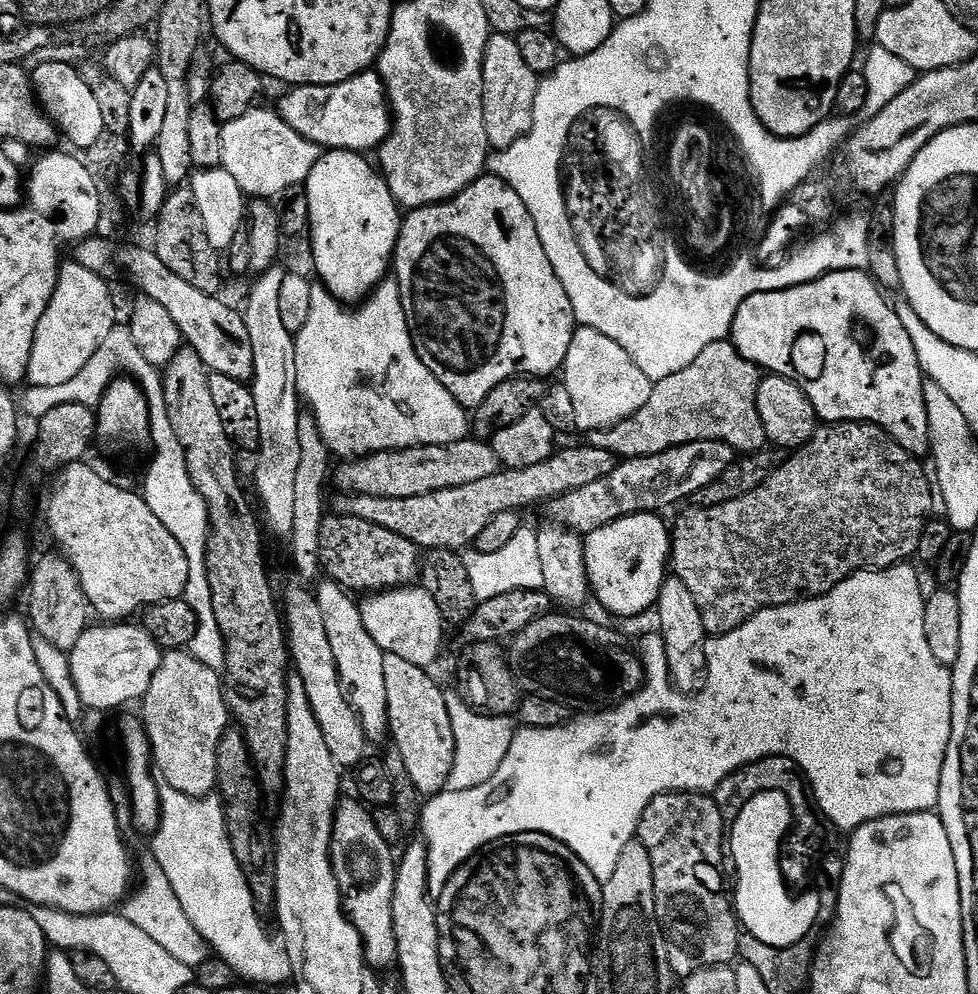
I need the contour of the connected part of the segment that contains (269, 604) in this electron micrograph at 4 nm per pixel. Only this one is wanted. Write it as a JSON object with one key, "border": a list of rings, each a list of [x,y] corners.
{"border":[[[181,346],[177,350],[177,352],[174,354],[172,360],[169,361],[168,364],[165,364],[162,368],[162,375],[163,375],[164,388],[165,388],[166,410],[169,411],[170,423],[172,426],[174,426],[174,433],[177,434],[178,441],[180,441],[180,443],[182,444],[182,450],[185,451],[186,466],[188,467],[188,473],[190,474],[190,478],[194,482],[194,486],[198,490],[198,494],[202,494],[202,498],[208,504],[208,531],[209,531],[209,534],[208,534],[208,545],[206,546],[206,566],[208,567],[208,581],[210,582],[210,594],[212,595],[212,605],[214,606],[214,617],[216,617],[216,619],[217,619],[218,628],[221,630],[222,638],[224,639],[224,642],[225,642],[225,664],[222,669],[222,679],[224,682],[224,697],[226,698],[226,702],[228,703],[228,710],[229,710],[231,719],[233,721],[235,721],[235,723],[238,725],[240,731],[244,733],[244,737],[246,738],[246,742],[248,743],[248,749],[250,750],[250,754],[252,755],[252,760],[256,764],[256,774],[260,778],[261,789],[263,789],[263,791],[268,794],[271,794],[271,792],[276,792],[276,794],[280,794],[280,793],[283,793],[283,791],[284,791],[284,785],[285,785],[284,767],[286,766],[286,750],[288,749],[288,727],[286,726],[286,706],[288,705],[288,678],[290,675],[288,667],[290,664],[290,657],[288,654],[288,643],[286,641],[286,629],[285,629],[284,622],[282,619],[281,611],[278,609],[277,597],[276,597],[276,600],[274,597],[272,597],[272,584],[270,581],[268,581],[268,568],[266,565],[264,565],[264,540],[262,537],[260,537],[260,532],[262,533],[262,524],[261,524],[261,521],[258,519],[258,512],[257,512],[257,509],[254,507],[253,501],[250,499],[250,496],[249,496],[250,501],[248,501],[248,496],[246,493],[244,493],[243,486],[240,485],[240,476],[238,473],[236,473],[236,456],[238,457],[238,452],[232,443],[232,439],[226,434],[225,428],[222,427],[222,417],[219,416],[218,409],[216,409],[214,407],[214,398],[210,394],[210,382],[208,381],[208,374],[209,374],[208,368],[202,362],[202,358],[198,358],[198,354],[195,352],[195,350],[193,350],[192,348],[187,347],[187,346]]]}

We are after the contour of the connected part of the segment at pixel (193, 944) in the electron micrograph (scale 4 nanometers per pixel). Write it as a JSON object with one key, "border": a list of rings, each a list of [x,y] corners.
{"border":[[[144,854],[144,857],[138,860],[138,883],[124,897],[118,912],[131,925],[138,926],[147,937],[154,938],[159,946],[162,946],[171,957],[182,962],[183,966],[195,970],[210,958],[207,942],[202,938],[202,934],[198,934],[194,922],[186,918],[186,910],[182,910],[182,902],[178,902],[178,894],[174,894],[174,886],[170,886],[170,878],[166,878],[162,866],[158,866],[158,858]]]}

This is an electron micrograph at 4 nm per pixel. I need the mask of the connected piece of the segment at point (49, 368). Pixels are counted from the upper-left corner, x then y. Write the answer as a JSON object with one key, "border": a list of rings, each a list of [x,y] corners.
{"border":[[[74,262],[61,263],[50,306],[46,306],[42,322],[38,322],[28,367],[29,385],[59,386],[69,382],[93,358],[98,346],[105,341],[106,334],[118,323],[116,304],[112,301],[108,284],[105,277],[86,270],[86,266],[78,266]]]}

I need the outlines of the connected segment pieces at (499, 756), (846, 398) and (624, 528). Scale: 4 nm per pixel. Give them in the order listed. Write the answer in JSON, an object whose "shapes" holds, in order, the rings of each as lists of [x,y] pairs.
{"shapes":[[[[450,690],[445,693],[446,708],[452,722],[452,732],[455,738],[455,752],[452,758],[452,767],[447,771],[445,789],[449,792],[465,792],[492,779],[494,773],[506,758],[510,750],[510,742],[516,733],[512,720],[504,716],[484,716],[473,711],[459,696],[459,693]]],[[[846,270],[845,272],[828,272],[822,278],[806,282],[802,286],[794,286],[786,290],[774,290],[773,292],[759,292],[750,294],[738,306],[732,323],[732,345],[750,362],[754,362],[757,368],[773,376],[784,376],[793,380],[804,391],[806,398],[814,406],[817,417],[821,421],[830,424],[845,424],[848,420],[859,420],[866,424],[877,424],[898,446],[902,446],[911,456],[924,458],[929,455],[932,439],[928,433],[928,419],[926,418],[926,399],[923,398],[923,384],[926,379],[923,370],[920,369],[918,354],[914,354],[914,342],[910,342],[910,334],[906,334],[906,326],[898,318],[895,307],[884,301],[885,293],[879,284],[868,275],[867,271]]],[[[655,512],[634,514],[583,537],[590,591],[614,616],[643,616],[656,603],[670,568],[670,528],[660,518]]]]}

